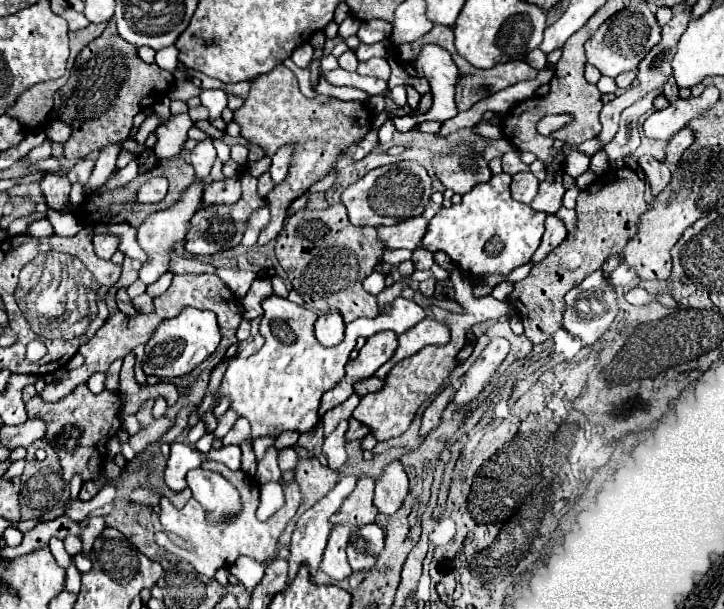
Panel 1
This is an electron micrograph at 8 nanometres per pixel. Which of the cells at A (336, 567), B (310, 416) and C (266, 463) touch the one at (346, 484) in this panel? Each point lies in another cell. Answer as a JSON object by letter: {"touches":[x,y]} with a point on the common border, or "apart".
{"A":{"touches":[325,546]},"B":"apart","C":"apart"}

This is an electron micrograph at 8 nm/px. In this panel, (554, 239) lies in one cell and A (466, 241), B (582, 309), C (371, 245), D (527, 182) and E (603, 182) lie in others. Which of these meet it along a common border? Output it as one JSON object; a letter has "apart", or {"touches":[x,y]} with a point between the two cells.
{"A":{"touches":[541,238]},"B":"apart","C":"apart","D":"apart","E":{"touches":[552,249]}}

